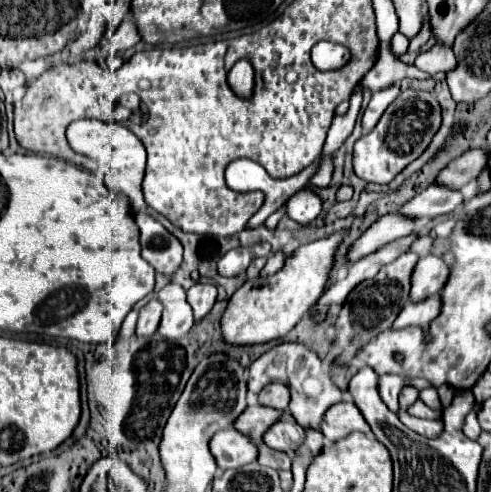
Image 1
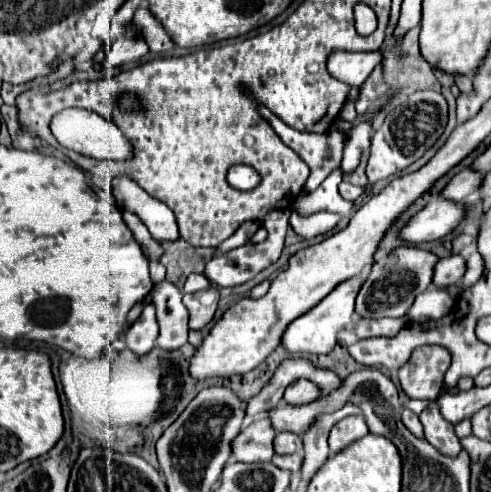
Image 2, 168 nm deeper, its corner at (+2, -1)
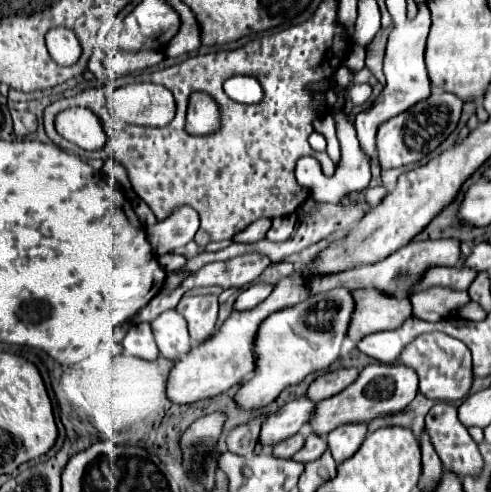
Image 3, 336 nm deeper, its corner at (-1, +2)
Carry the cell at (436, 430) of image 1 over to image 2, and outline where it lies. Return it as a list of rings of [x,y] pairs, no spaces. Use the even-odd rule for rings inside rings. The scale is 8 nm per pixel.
[[[429,402],[429,406],[419,414],[419,420],[423,424],[425,440],[433,444],[439,452],[447,456],[457,456],[461,450],[461,442],[453,432],[453,424],[447,422],[439,414],[439,406],[435,402]]]

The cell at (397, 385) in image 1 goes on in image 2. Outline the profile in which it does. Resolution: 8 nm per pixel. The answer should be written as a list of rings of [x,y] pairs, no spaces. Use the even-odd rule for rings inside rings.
[[[403,408],[403,424],[415,434],[415,436],[419,436],[419,438],[423,438],[423,428],[421,428],[421,422],[417,420],[417,416],[409,410],[409,408]]]

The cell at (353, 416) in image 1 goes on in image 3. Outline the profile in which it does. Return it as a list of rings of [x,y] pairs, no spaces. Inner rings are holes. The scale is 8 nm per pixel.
[[[348,423],[348,425],[340,425],[338,429],[334,429],[328,435],[328,449],[334,461],[342,463],[348,457],[352,457],[360,449],[366,437],[366,431],[368,431],[366,423]]]

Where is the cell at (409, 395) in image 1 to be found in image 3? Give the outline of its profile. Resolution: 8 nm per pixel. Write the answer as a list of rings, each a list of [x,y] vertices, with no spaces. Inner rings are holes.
[[[424,333],[408,343],[400,355],[406,367],[412,367],[420,377],[420,393],[434,401],[462,401],[472,389],[472,355],[470,349],[444,333]]]

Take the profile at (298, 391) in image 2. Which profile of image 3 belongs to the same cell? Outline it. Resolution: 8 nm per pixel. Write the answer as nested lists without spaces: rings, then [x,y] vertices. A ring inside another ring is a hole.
[[[336,369],[336,371],[328,371],[322,377],[312,381],[312,385],[308,387],[308,399],[318,403],[318,401],[324,401],[328,397],[334,397],[336,393],[340,393],[348,385],[352,385],[358,375],[360,375],[360,369]]]

